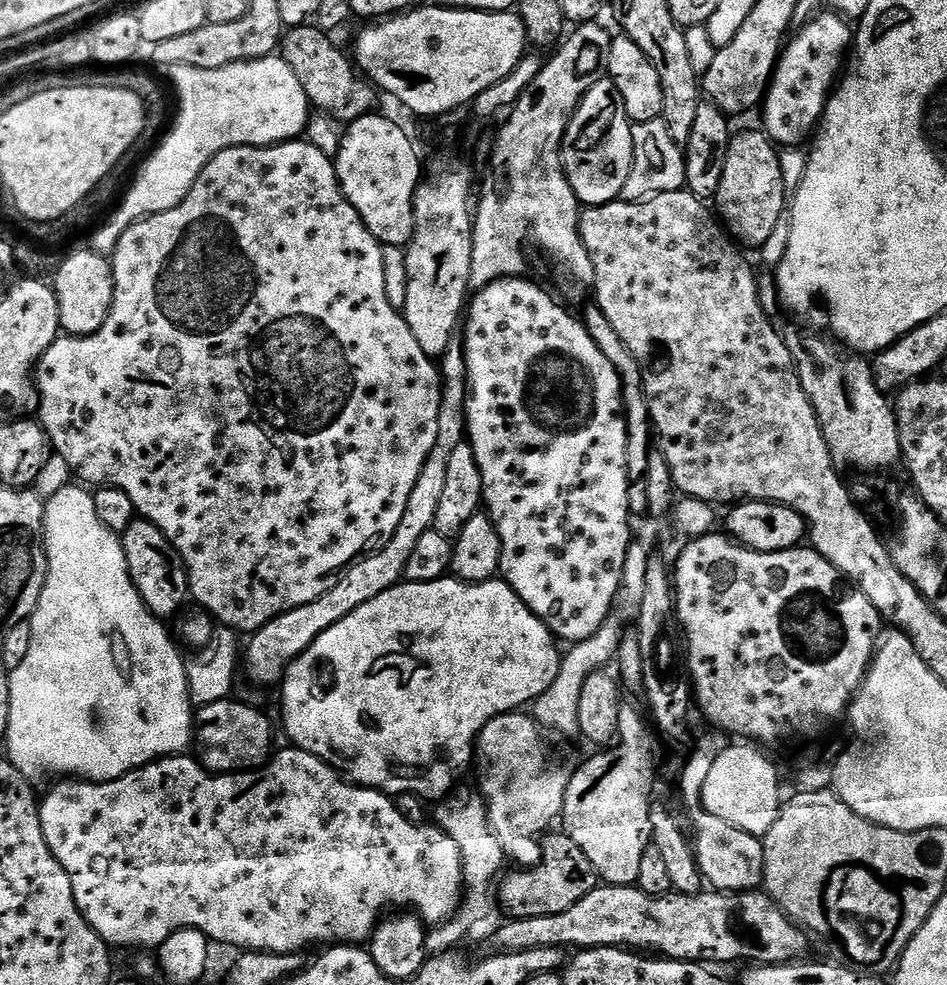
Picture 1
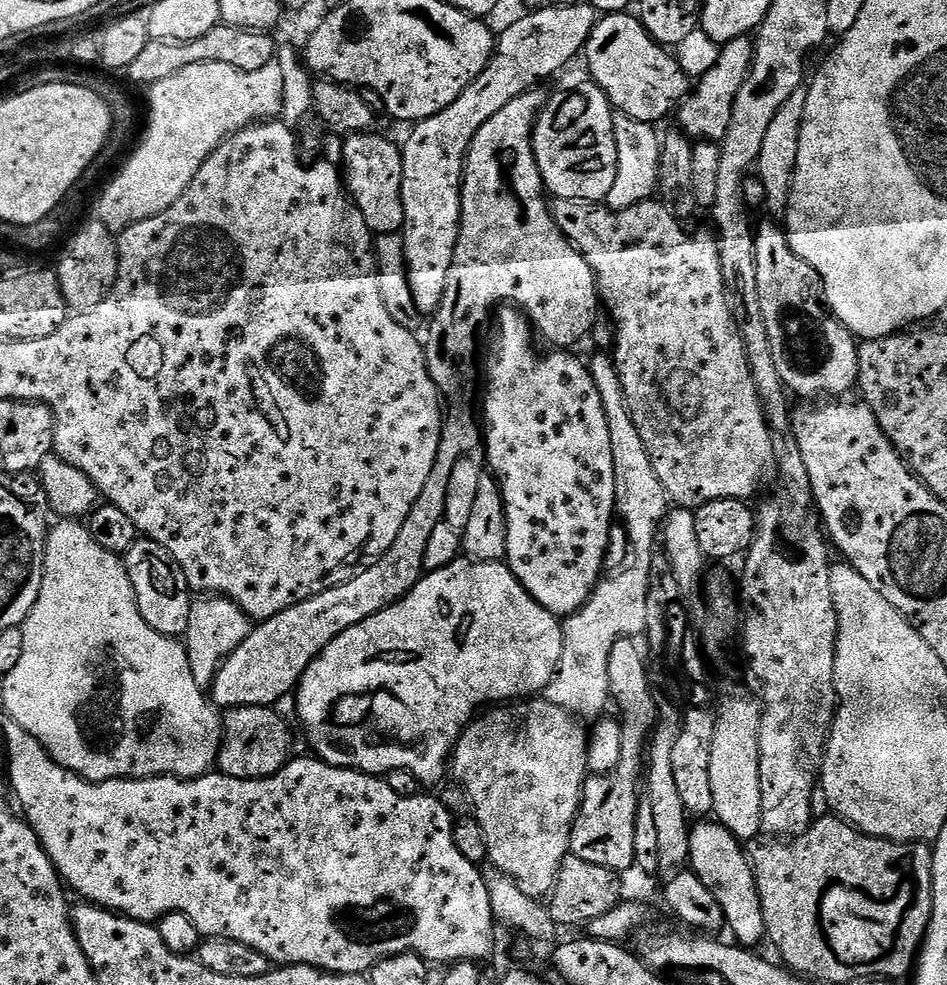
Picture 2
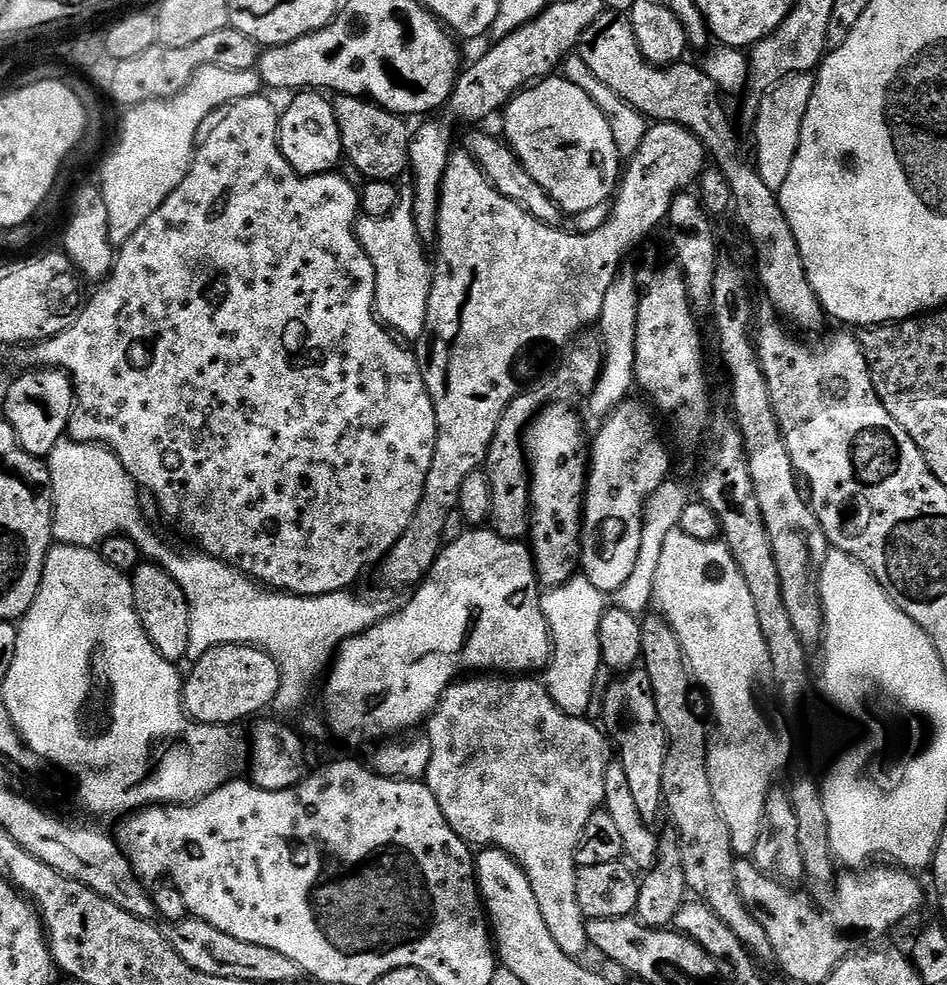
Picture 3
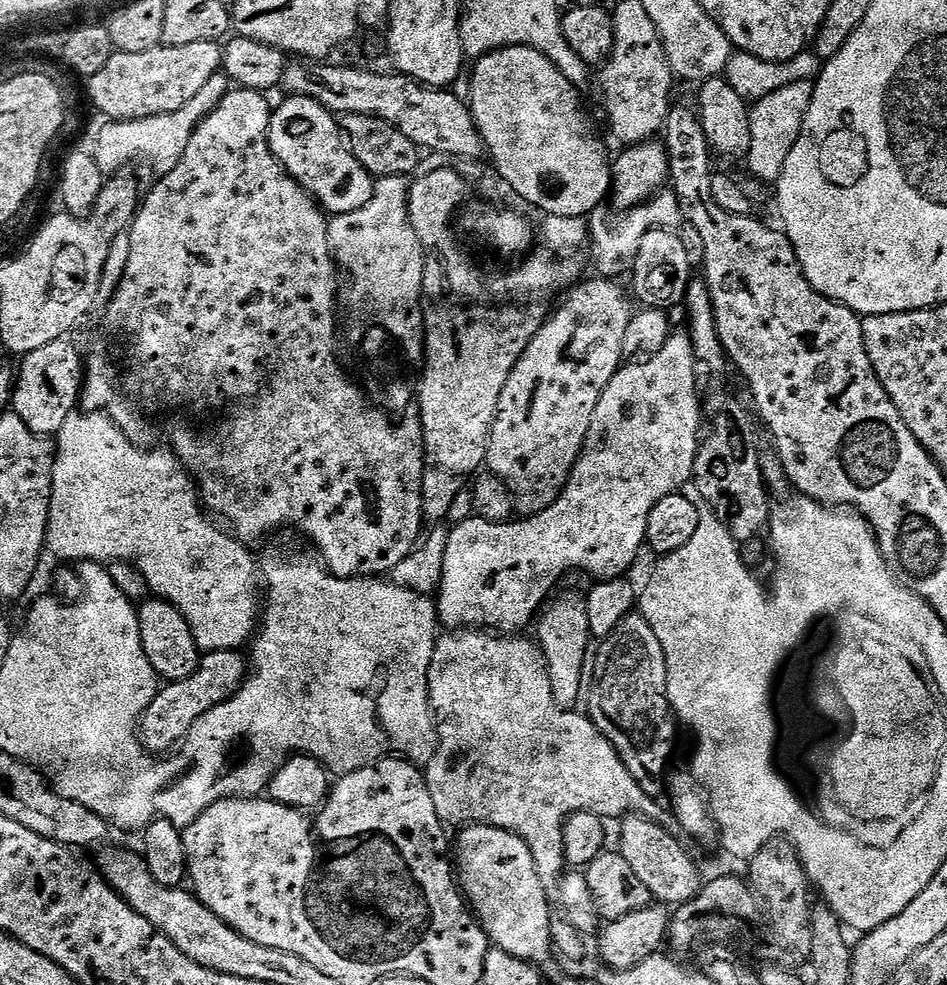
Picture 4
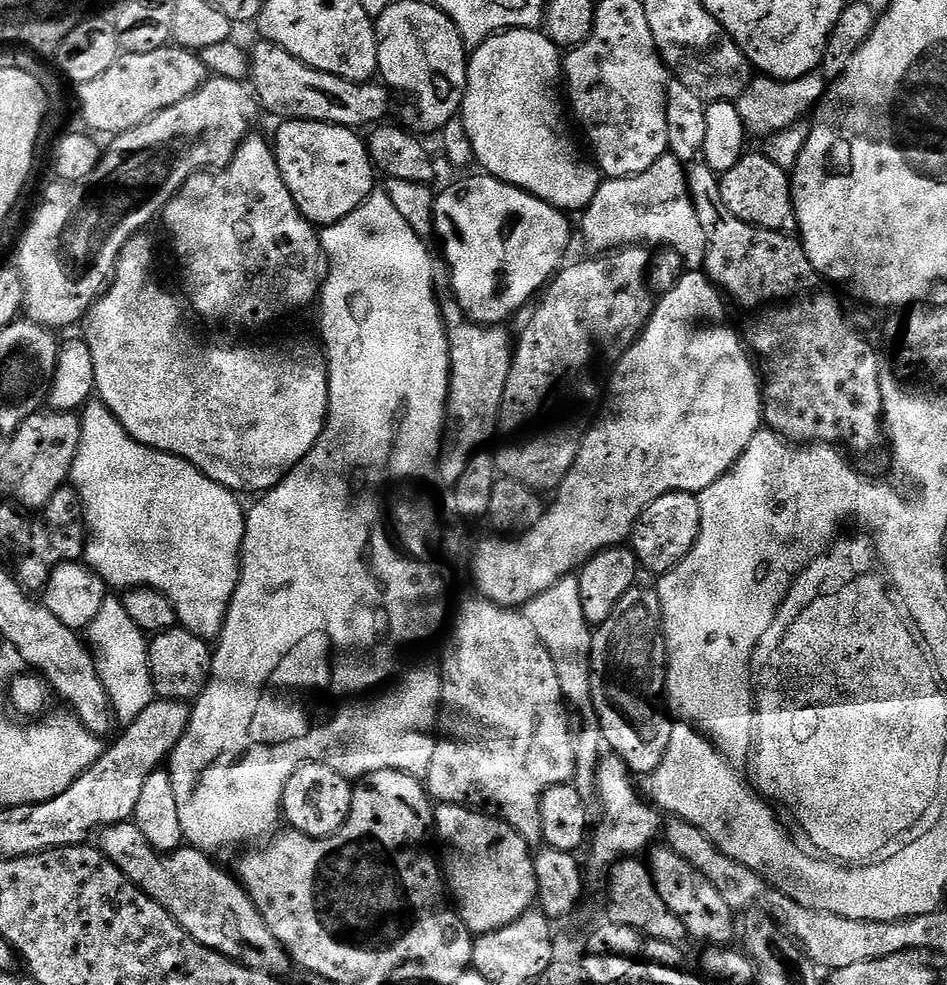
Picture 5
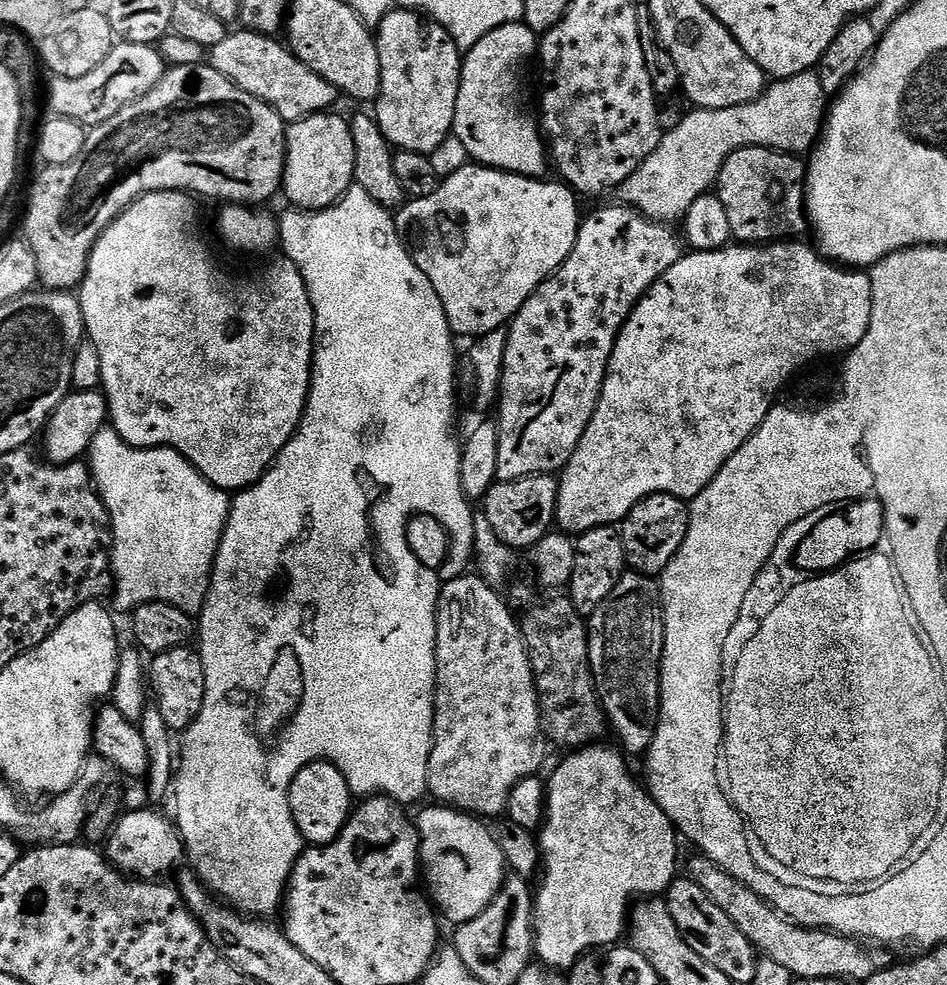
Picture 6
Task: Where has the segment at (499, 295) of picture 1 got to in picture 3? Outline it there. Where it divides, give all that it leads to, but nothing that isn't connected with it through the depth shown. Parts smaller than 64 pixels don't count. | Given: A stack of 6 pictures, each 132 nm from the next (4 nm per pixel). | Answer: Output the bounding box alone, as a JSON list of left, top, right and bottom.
[523,402,590,589]

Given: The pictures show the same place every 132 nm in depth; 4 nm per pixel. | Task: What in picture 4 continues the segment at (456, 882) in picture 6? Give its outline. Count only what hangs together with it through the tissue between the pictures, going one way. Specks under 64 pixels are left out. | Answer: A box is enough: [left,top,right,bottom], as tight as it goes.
[454,824,554,966]

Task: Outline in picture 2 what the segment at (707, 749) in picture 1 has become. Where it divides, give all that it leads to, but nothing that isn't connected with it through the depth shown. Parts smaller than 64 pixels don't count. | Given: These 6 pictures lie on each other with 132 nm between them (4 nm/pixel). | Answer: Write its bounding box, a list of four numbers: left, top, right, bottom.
[688,820,767,948]

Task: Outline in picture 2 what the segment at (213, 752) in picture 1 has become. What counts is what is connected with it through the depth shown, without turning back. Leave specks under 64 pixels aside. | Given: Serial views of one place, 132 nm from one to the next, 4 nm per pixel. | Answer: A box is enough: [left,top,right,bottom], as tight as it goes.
[218,706,293,780]

